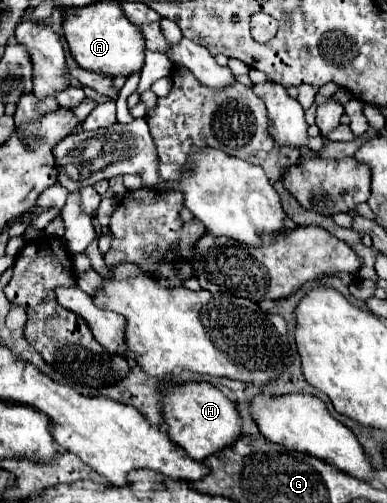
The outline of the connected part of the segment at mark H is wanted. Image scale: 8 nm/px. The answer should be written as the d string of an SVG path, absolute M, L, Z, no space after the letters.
M186 383L166 393L162 399L162 413L170 427L170 439L196 461L204 461L242 437L242 417L236 405L210 383Z

